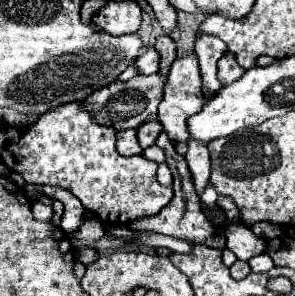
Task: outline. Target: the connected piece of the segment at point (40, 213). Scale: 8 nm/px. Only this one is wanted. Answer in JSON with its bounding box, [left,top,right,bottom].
[33,203,53,221]

